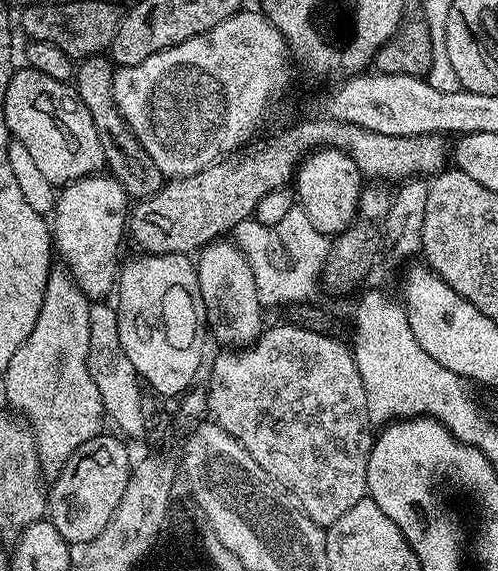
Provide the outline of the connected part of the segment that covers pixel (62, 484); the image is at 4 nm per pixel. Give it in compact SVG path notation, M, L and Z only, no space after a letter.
M102 432L87 440L87 444L80 446L67 460L59 476L52 479L48 487L47 521L59 528L59 536L70 544L95 540L95 536L107 528L111 516L115 516L115 508L119 508L119 500L123 500L123 492L127 492L131 461L129 450L124 446L126 443L118 438Z

